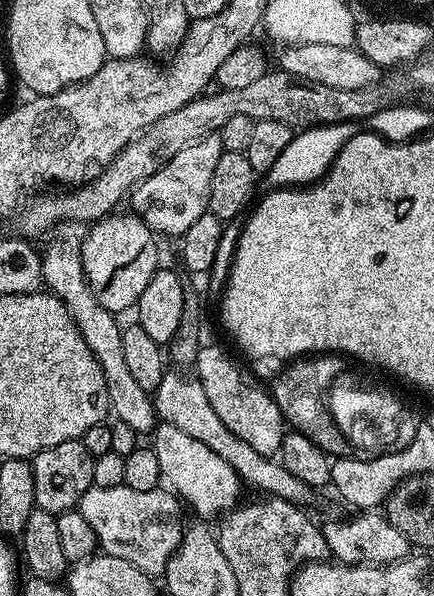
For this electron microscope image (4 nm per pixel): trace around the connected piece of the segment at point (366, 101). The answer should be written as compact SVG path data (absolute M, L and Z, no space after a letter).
M280 68L270 69L263 76L259 76L259 80L243 88L231 88L230 90L222 90L218 88L213 95L202 94L200 98L191 100L187 104L183 104L183 108L175 108L175 112L171 112L167 116L160 118L155 124L151 124L142 134L137 135L119 151L108 164L102 169L92 180L78 185L70 194L45 194L42 198L34 197L29 207L25 211L22 209L21 214L21 230L20 233L26 239L33 240L36 234L48 235L52 226L60 227L66 222L80 222L82 224L92 224L101 221L103 218L110 217L118 209L120 202L124 203L128 199L134 186L138 186L143 180L147 180L147 176L151 176L155 172L159 172L159 168L163 168L163 164L167 164L167 160L171 160L171 156L175 156L175 152L183 152L183 148L187 148L191 144L195 144L199 140L203 140L203 136L211 136L220 132L223 124L227 124L227 120L232 120L235 116L247 116L254 120L262 118L263 120L279 120L279 124L287 124L296 128L298 131L308 130L311 126L330 126L336 122L356 122L367 120L375 112L385 110L398 101L397 98L403 93L405 86L401 82L388 82L382 80L375 86L367 88L327 88L323 84L311 84L305 82L301 78L296 78L290 74L286 74Z

